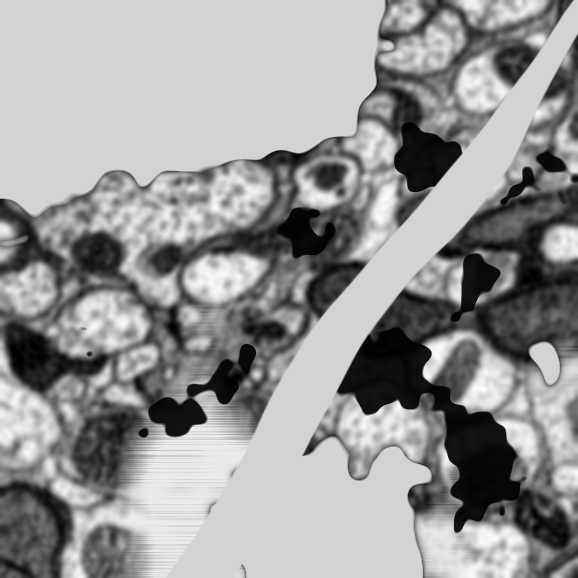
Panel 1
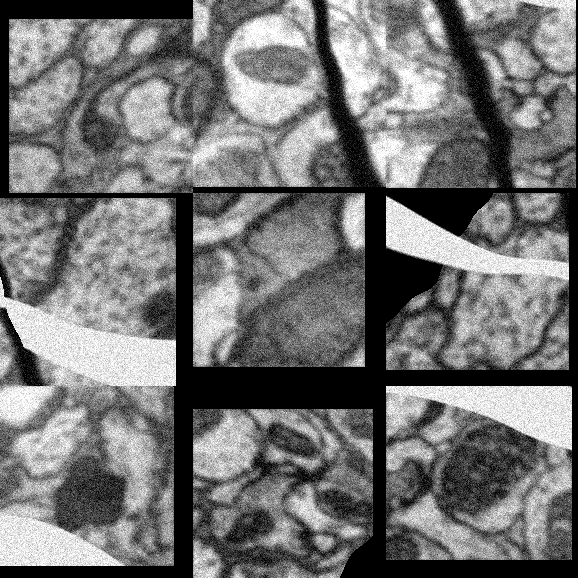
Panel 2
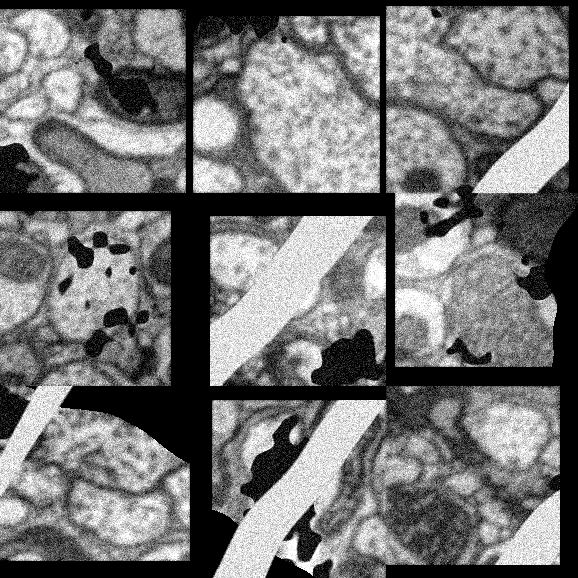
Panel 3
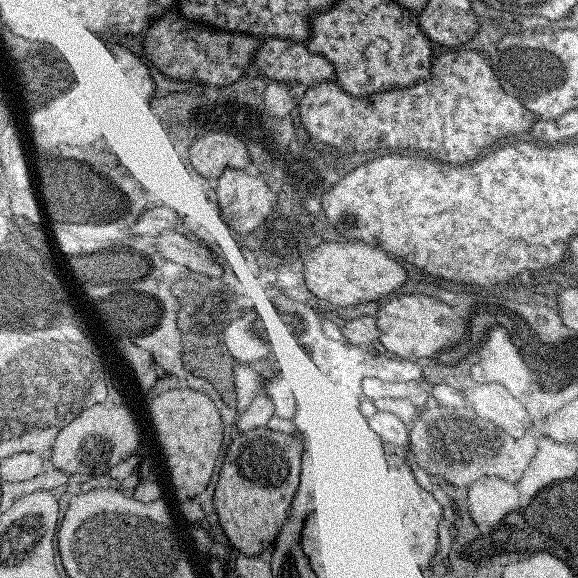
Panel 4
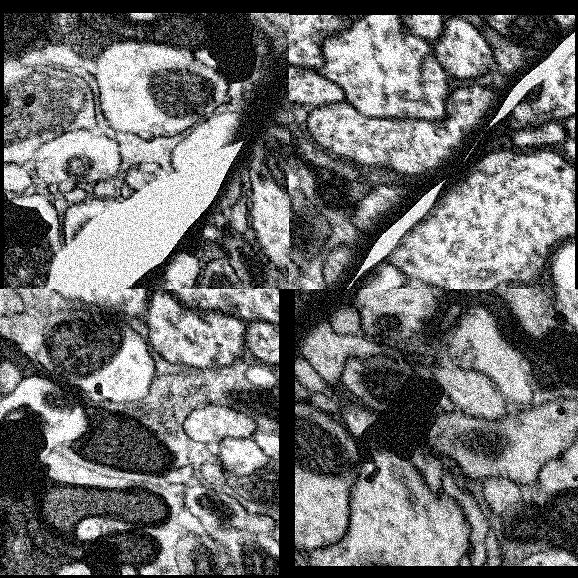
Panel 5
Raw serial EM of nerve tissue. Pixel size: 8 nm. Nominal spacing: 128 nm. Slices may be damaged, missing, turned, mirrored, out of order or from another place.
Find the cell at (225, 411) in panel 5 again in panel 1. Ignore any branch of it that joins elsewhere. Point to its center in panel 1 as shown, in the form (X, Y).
(366, 139)

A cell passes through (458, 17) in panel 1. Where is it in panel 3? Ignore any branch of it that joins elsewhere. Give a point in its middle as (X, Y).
(122, 519)

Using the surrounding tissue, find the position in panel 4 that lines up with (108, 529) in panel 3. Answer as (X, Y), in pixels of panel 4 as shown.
(184, 70)

